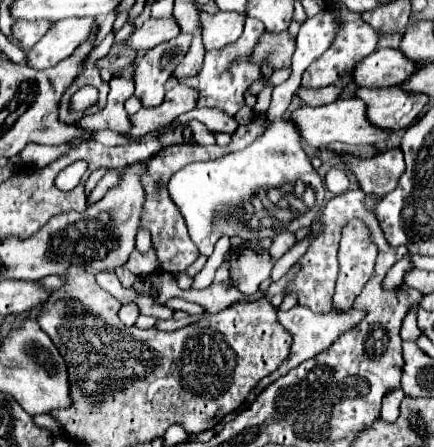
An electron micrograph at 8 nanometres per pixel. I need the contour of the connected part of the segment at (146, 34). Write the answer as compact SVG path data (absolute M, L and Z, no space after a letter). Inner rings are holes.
M166 18L166 20L146 20L142 24L142 28L136 28L126 40L124 44L136 52L144 52L144 50L150 50L166 40L172 40L174 36L180 34L180 28L176 28L174 20L172 18Z

